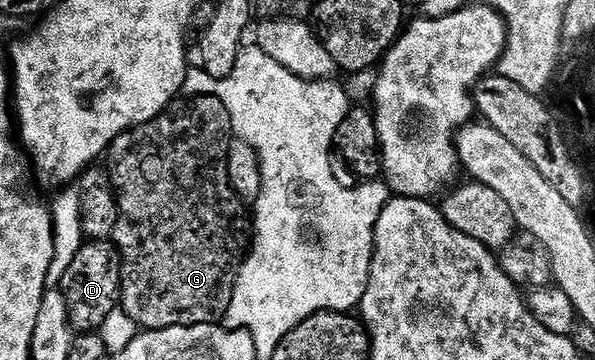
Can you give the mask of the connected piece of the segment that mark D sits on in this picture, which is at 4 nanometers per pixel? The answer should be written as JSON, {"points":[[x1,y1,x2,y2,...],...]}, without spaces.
{"points":[[85,241,81,250,66,269,59,289,63,291,66,308,69,310,69,324,76,334,95,334,116,307,120,306,119,284,122,282,120,250,116,243]]}

